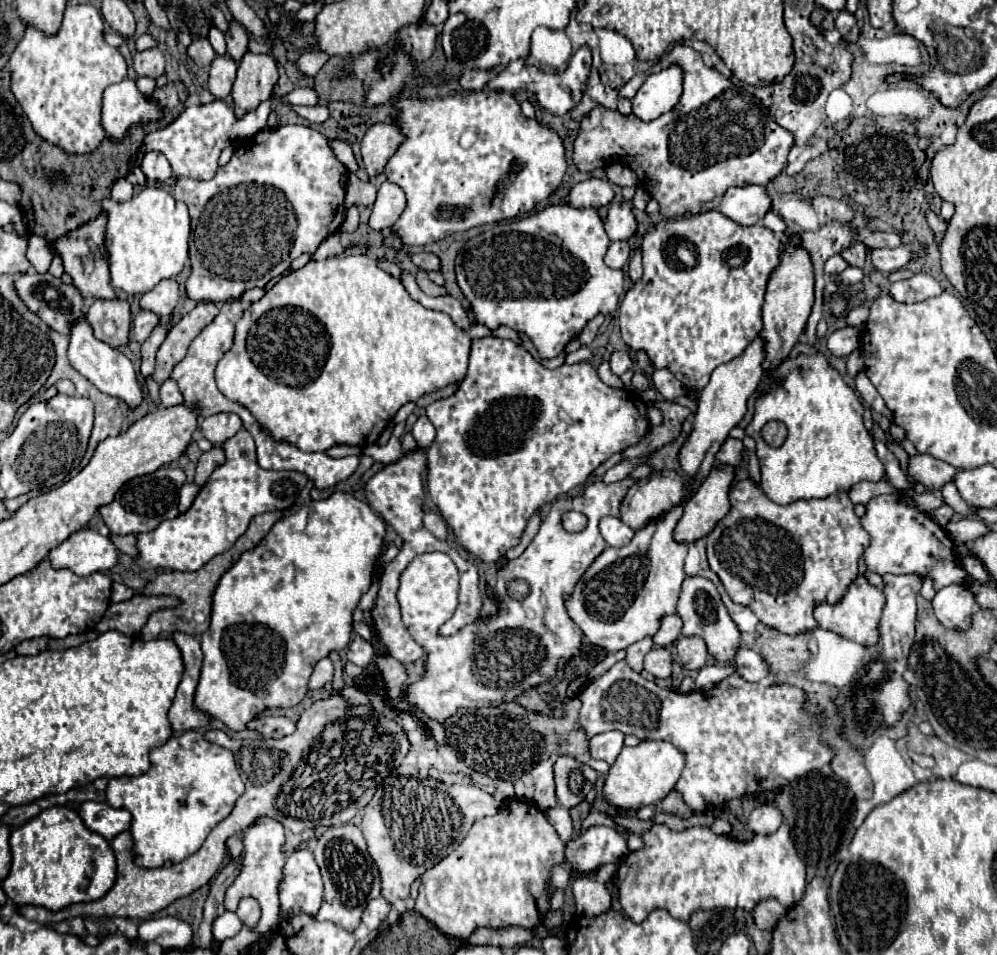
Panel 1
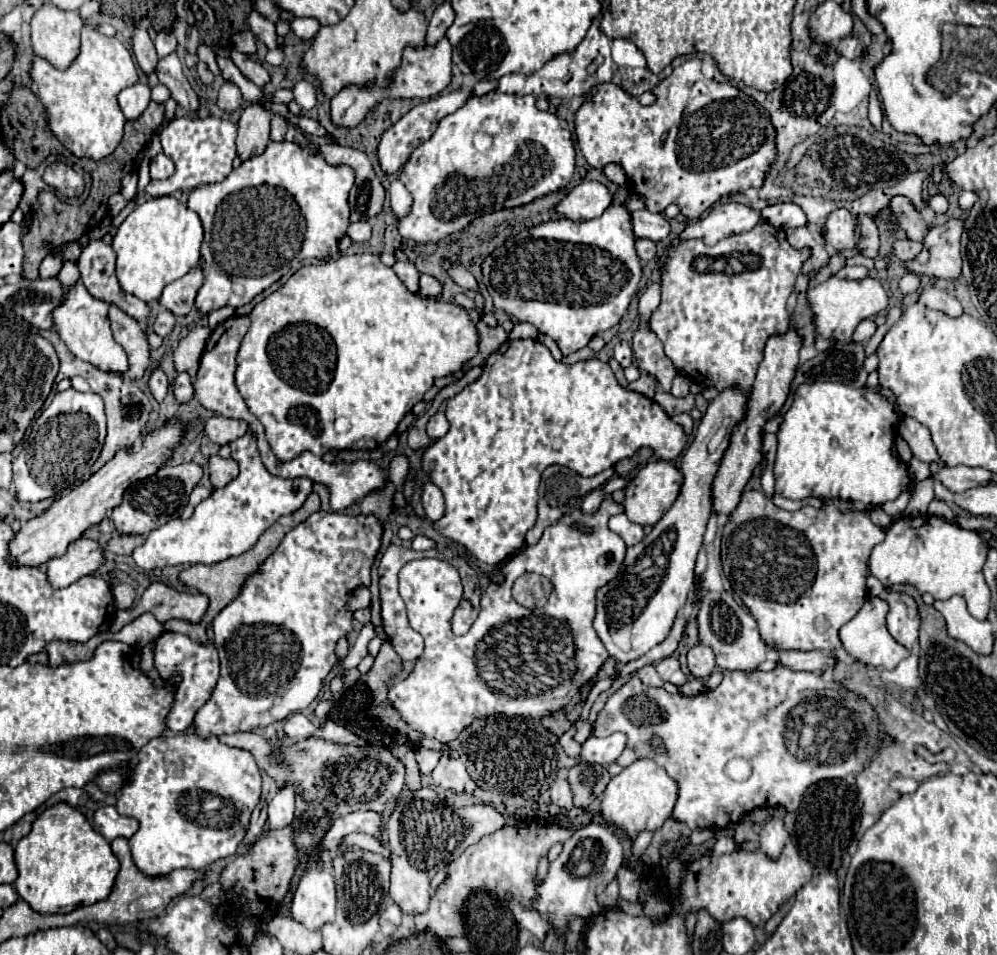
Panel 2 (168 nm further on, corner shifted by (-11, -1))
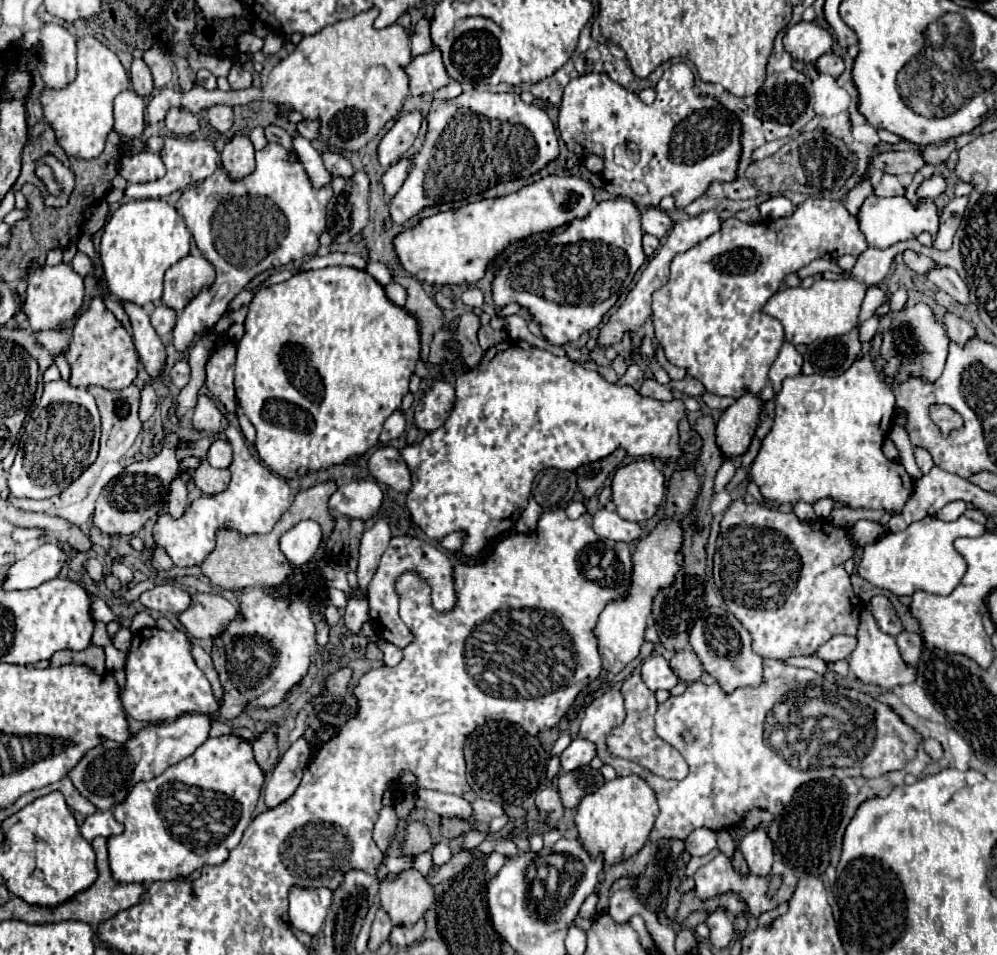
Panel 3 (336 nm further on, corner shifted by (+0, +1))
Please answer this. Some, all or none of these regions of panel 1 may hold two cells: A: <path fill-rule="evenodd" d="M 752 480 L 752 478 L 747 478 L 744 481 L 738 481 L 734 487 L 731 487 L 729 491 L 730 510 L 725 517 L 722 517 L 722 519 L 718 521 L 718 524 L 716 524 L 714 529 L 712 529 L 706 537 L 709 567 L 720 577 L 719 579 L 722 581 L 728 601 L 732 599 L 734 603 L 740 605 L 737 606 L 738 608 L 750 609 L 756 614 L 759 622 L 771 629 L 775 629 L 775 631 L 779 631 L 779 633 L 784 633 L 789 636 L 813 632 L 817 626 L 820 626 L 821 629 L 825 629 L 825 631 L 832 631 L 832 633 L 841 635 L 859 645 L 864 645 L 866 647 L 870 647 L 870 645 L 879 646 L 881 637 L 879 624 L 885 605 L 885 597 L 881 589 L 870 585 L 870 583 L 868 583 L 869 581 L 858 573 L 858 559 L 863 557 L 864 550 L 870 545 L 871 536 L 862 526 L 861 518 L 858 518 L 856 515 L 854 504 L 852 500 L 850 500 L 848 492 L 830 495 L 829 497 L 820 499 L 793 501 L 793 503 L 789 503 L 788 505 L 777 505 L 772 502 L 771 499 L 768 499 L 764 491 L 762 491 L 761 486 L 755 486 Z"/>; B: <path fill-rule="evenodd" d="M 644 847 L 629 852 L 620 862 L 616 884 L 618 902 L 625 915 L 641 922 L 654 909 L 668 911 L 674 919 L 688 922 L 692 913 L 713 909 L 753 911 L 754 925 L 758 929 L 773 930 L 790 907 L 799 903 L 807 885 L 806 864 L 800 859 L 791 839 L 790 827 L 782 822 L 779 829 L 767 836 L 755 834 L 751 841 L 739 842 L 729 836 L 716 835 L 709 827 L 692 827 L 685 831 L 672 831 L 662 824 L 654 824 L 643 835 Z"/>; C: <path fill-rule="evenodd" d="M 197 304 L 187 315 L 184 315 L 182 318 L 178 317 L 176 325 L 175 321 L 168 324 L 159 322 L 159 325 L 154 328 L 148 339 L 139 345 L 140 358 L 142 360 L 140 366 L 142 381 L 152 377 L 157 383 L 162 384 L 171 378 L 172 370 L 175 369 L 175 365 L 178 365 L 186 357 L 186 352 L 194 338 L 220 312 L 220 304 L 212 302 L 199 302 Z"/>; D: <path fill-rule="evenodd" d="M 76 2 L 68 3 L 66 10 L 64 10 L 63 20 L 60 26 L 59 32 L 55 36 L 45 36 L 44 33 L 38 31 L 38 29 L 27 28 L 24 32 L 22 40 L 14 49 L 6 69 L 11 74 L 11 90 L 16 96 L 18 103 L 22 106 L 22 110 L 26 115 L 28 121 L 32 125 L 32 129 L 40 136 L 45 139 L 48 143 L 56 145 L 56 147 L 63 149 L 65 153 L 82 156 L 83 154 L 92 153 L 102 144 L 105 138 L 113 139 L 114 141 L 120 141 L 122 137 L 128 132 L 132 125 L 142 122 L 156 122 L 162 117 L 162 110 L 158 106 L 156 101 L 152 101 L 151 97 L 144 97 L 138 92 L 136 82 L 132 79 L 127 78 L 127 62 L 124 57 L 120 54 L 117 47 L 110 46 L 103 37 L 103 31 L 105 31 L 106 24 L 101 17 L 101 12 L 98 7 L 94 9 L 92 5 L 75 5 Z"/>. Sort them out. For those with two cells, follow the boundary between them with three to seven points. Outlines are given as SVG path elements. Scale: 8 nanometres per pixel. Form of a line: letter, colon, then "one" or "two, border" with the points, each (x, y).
A: two, border (858, 574), (836, 604), (819, 603), (814, 608), (812, 614), (818, 625)
B: two, border (753, 910), (764, 898), (768, 897), (773, 897), (786, 910)
C: two, border (172, 323), (156, 349), (153, 377)
D: two, border (126, 78), (110, 84), (102, 93), (100, 120), (107, 137)

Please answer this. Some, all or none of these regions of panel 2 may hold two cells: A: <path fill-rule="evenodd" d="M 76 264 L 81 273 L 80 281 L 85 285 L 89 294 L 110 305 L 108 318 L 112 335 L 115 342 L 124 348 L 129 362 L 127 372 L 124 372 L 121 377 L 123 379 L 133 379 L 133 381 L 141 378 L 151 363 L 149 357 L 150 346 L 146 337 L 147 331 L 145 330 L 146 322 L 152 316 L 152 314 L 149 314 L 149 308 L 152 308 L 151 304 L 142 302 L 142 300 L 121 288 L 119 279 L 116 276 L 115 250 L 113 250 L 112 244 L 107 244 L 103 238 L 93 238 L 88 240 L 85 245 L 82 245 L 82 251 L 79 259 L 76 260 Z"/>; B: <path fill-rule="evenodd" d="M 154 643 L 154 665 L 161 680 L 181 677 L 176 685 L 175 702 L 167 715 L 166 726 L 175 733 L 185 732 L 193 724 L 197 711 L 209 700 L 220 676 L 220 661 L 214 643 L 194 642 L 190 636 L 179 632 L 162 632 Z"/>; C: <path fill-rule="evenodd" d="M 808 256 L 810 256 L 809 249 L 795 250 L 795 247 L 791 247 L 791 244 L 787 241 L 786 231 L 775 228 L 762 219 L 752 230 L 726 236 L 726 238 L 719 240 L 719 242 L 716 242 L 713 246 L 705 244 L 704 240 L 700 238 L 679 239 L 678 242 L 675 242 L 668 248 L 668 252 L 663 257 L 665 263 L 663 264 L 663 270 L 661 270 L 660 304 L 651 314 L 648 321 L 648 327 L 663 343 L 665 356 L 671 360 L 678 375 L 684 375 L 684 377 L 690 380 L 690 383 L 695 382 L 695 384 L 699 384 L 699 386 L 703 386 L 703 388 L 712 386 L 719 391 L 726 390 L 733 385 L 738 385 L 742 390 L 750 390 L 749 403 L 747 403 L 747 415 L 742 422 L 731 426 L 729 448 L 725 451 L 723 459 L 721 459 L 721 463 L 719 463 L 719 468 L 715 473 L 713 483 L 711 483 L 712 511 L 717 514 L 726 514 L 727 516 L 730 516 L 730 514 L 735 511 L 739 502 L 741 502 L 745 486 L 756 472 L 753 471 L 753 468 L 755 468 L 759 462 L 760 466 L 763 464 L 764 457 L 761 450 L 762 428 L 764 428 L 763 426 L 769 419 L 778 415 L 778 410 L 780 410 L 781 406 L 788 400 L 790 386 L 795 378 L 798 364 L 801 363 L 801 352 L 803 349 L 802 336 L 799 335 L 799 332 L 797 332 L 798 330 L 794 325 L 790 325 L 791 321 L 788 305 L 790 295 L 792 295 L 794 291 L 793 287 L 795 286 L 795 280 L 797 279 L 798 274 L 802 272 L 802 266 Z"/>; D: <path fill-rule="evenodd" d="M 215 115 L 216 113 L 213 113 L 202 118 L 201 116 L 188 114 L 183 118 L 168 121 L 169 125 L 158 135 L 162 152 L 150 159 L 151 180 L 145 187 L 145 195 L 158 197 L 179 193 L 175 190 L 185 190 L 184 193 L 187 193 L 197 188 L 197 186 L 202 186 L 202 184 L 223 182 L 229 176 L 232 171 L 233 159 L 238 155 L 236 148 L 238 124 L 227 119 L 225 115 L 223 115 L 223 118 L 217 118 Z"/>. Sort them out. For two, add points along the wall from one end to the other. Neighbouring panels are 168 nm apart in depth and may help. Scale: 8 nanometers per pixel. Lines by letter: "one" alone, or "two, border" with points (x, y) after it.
A: two, border (110, 305), (115, 303), (144, 326)
B: one
C: two, border (789, 324), (785, 331), (773, 333), (766, 340), (763, 356), (758, 363), (750, 389)
D: two, border (162, 152), (175, 164), (175, 170), (164, 179), (151, 179)

